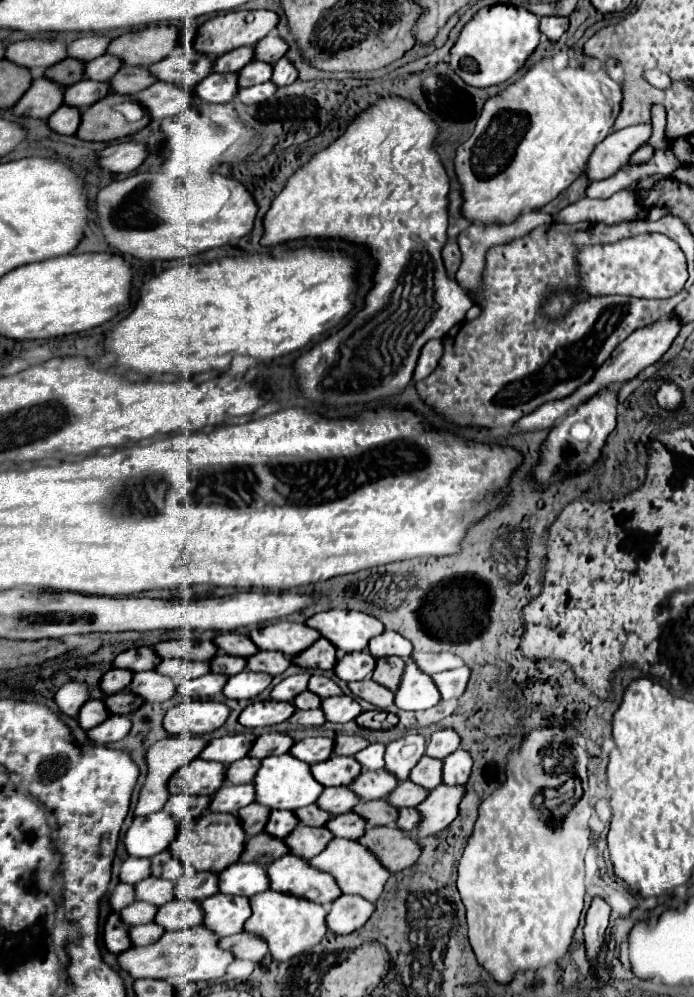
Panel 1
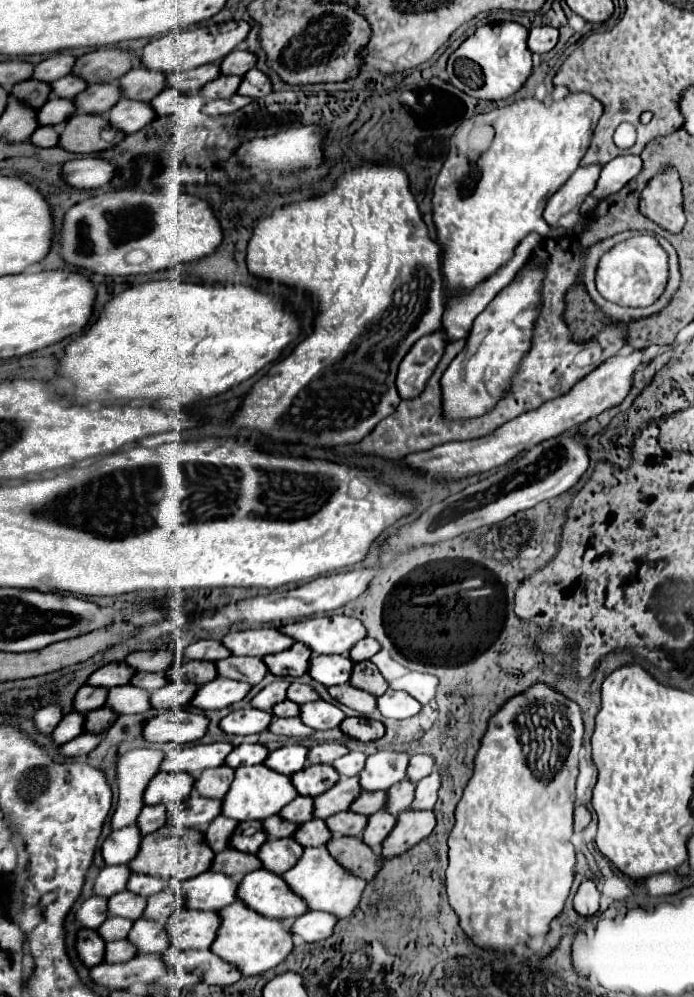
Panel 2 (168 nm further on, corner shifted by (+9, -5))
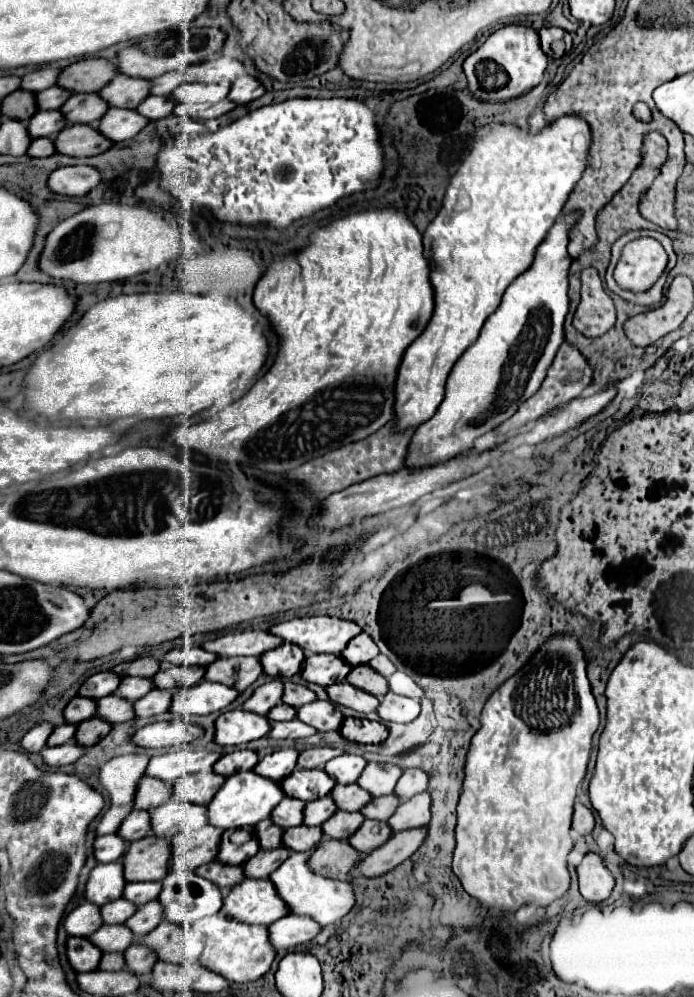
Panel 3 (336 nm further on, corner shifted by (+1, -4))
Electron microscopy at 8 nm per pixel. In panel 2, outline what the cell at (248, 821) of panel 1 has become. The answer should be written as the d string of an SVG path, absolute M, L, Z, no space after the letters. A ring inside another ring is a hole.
M219 815L209 825L209 829L205 831L207 833L207 843L211 845L211 849L215 849L215 853L219 853L219 851L229 847L237 825L239 825L239 821L231 821L231 817L223 817L223 815Z

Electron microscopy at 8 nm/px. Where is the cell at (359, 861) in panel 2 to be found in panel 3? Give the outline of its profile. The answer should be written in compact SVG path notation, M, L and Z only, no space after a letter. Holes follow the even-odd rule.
M321 840L315 850L309 854L309 868L333 880L349 880L351 872L359 860L359 852L355 852L347 842L341 840Z

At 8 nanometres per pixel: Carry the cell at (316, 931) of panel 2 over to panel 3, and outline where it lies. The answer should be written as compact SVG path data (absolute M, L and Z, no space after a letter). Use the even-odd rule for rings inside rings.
M283 916L281 920L269 924L269 944L275 950L287 950L313 940L319 932L321 928L313 920L301 916Z

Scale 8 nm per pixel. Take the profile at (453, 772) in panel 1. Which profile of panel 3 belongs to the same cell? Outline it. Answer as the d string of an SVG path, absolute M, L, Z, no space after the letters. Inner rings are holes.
M421 792L419 796L413 796L411 800L405 800L397 806L393 816L387 820L387 826L391 832L401 832L409 828L425 826L429 820L429 806L431 806L429 792Z

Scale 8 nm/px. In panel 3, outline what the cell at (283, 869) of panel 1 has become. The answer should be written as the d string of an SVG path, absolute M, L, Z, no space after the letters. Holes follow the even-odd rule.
M243 880L241 884L237 884L235 888L231 888L231 892L227 896L223 896L223 906L221 912L235 922L243 922L243 924L271 924L279 918L283 918L287 914L287 908L283 908L283 902L279 900L279 896L275 896L275 888L271 888L271 880Z

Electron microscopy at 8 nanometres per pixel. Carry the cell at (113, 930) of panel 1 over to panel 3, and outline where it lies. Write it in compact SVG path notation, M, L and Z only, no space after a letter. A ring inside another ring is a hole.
M69 938L67 960L75 972L89 972L99 966L101 952L87 938Z

